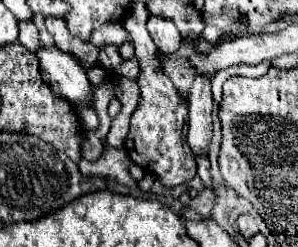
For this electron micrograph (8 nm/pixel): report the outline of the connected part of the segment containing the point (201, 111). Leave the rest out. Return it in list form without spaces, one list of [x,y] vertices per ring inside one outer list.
[[[196,77],[194,85],[188,93],[190,105],[190,129],[188,129],[188,143],[194,153],[208,153],[208,143],[212,139],[212,93],[210,93],[210,79]]]

